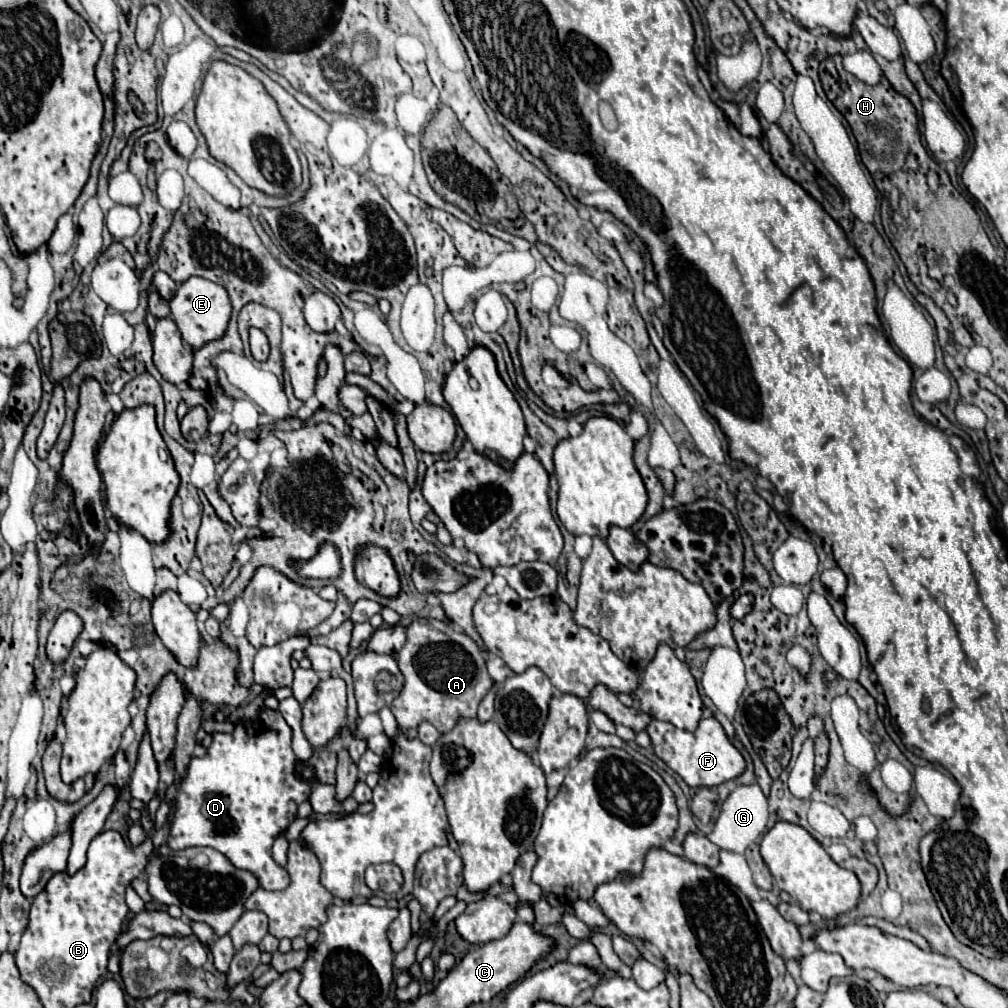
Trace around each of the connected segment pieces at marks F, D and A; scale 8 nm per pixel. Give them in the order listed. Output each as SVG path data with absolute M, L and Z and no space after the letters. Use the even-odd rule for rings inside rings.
M710 714L702 716L702 720L694 732L680 730L680 728L672 726L670 722L662 722L662 720L650 720L646 730L650 734L654 754L658 758L662 758L676 774L680 774L688 786L712 788L712 786L732 780L744 772L746 764L744 764L742 754L732 746L724 728L720 726L720 722Z
M264 708L256 720L236 724L232 736L214 734L214 740L204 758L192 756L186 774L178 784L166 788L166 802L174 802L174 814L170 822L170 834L166 846L172 850L184 850L190 846L208 846L224 854L232 866L248 870L264 890L284 890L290 882L288 872L272 860L272 844L276 836L296 820L296 810L310 798L312 782L302 776L300 766L310 768L316 774L318 784L336 784L336 752L316 748L312 758L302 762L292 752L292 728L286 724L278 710Z
M412 620L408 624L406 644L396 654L396 662L406 682L390 710L402 730L418 728L422 720L428 720L440 732L448 732L458 718L476 716L480 700L494 684L488 676L482 650L466 634L448 628L438 620Z

